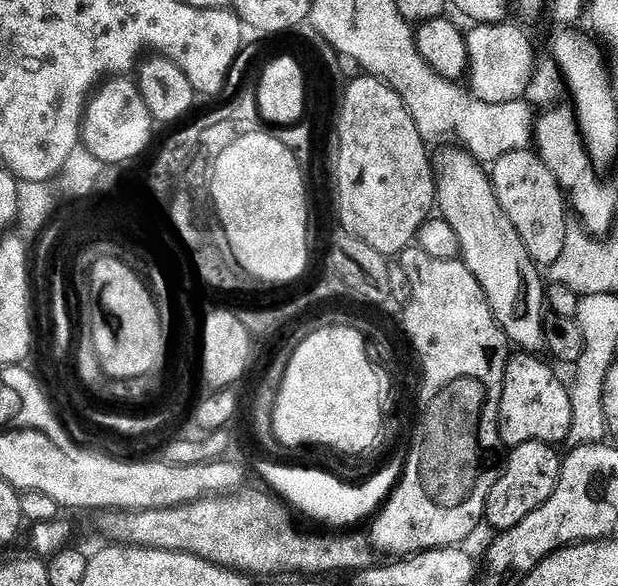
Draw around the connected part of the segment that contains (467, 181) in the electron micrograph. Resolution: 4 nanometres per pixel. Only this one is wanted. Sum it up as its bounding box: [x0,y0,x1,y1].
[437,156,547,352]

